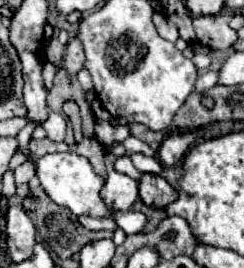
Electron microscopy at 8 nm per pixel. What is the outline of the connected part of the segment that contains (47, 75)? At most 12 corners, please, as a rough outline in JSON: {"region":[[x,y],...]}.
{"region":[[43,64],[42,78],[47,90],[52,88],[57,67]]}

